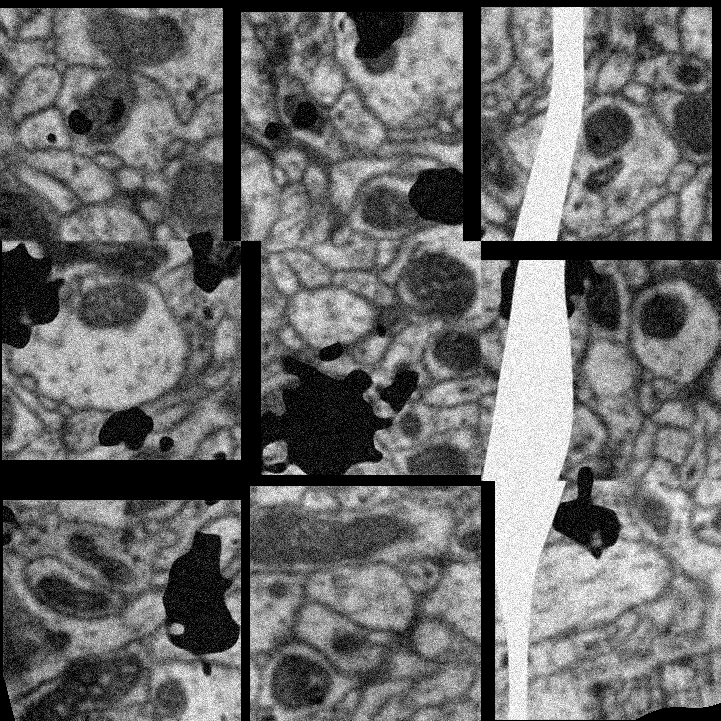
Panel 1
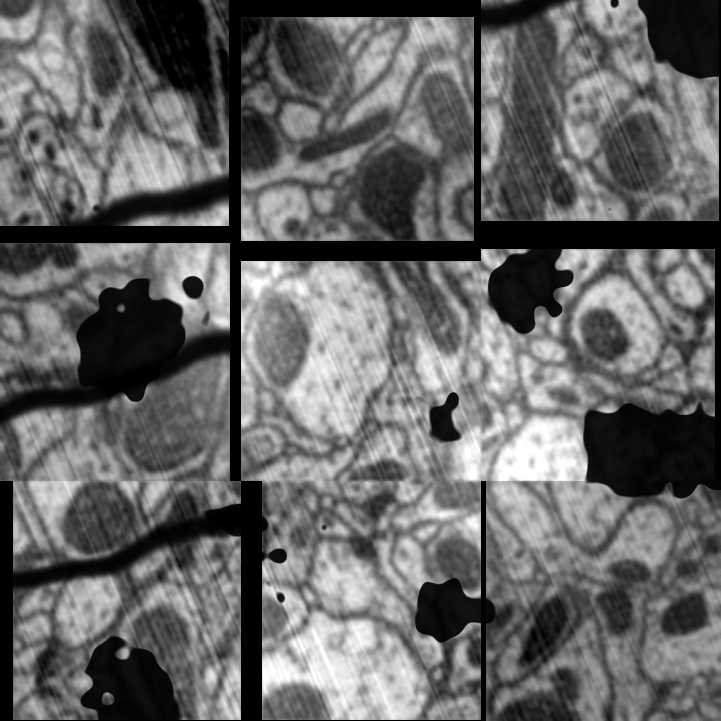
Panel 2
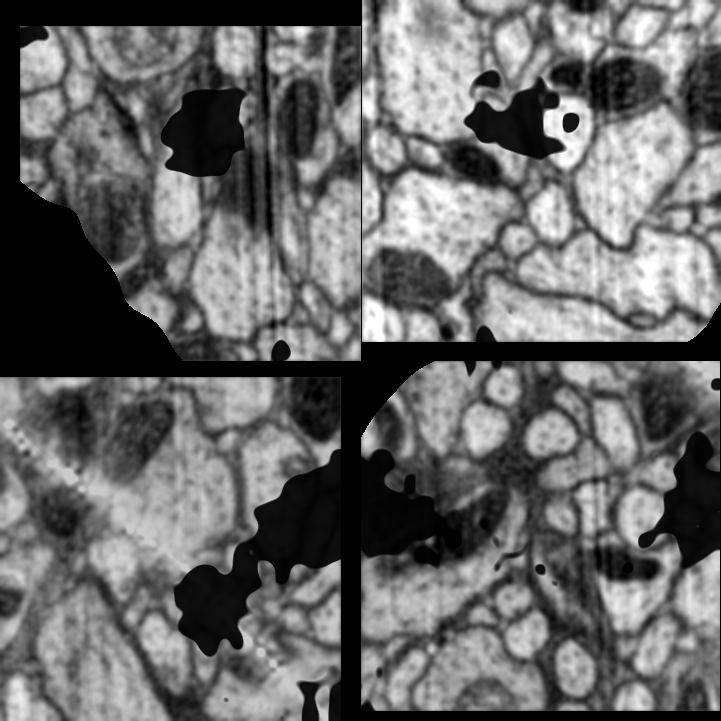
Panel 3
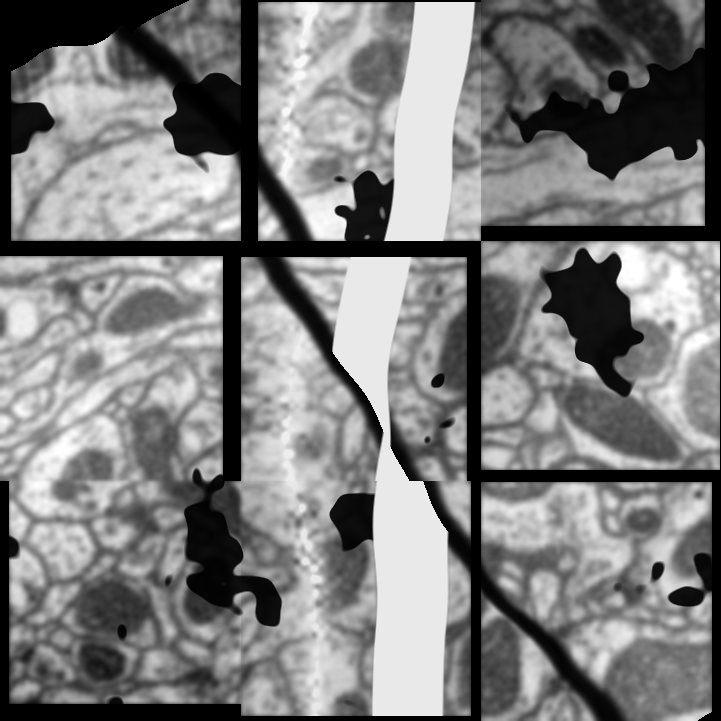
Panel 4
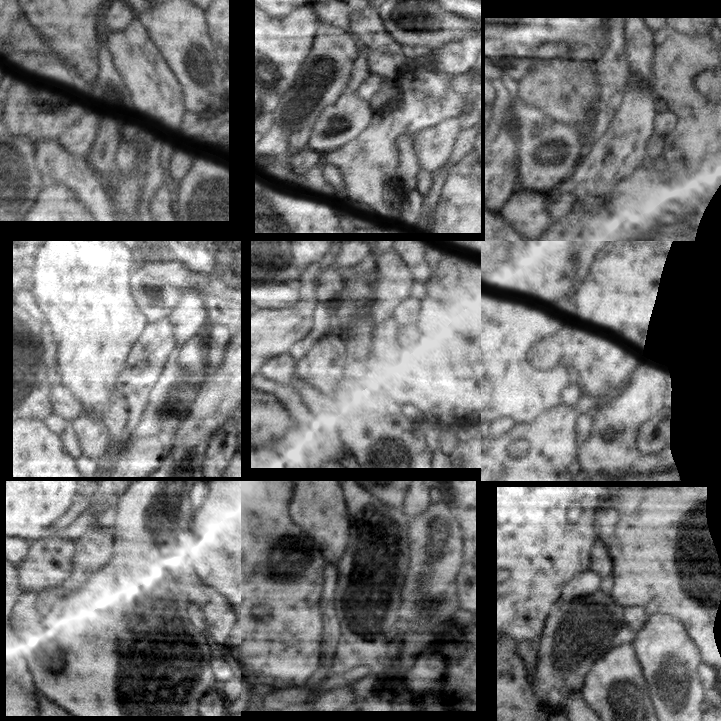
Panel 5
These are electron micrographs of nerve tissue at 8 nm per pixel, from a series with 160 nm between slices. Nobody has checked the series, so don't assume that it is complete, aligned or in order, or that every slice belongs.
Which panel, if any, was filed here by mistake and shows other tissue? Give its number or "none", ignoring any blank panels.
3

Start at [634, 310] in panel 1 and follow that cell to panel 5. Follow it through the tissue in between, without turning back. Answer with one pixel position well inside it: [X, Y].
[158, 98]

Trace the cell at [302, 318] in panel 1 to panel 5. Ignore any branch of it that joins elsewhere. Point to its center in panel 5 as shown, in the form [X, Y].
[317, 505]

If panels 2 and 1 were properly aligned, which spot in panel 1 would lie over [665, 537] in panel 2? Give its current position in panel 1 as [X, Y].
[221, 707]

